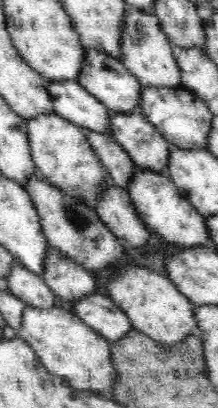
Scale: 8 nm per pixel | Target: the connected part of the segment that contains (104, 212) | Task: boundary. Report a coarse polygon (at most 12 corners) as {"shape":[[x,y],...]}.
{"shape":[[108,184],[96,212],[129,247],[150,239],[129,193]]}

